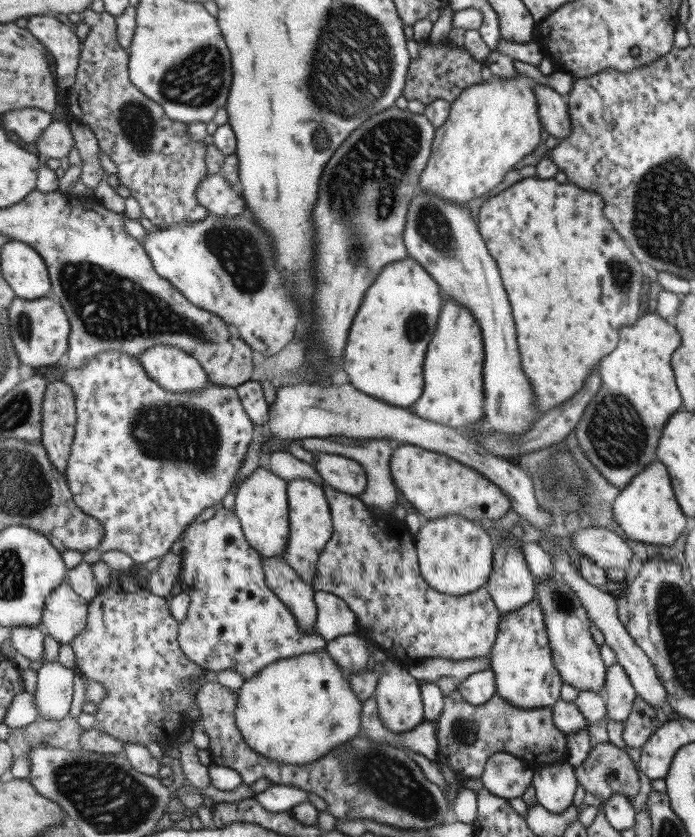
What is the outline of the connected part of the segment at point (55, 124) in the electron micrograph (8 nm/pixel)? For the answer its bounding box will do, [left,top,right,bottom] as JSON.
[35,121,76,159]

